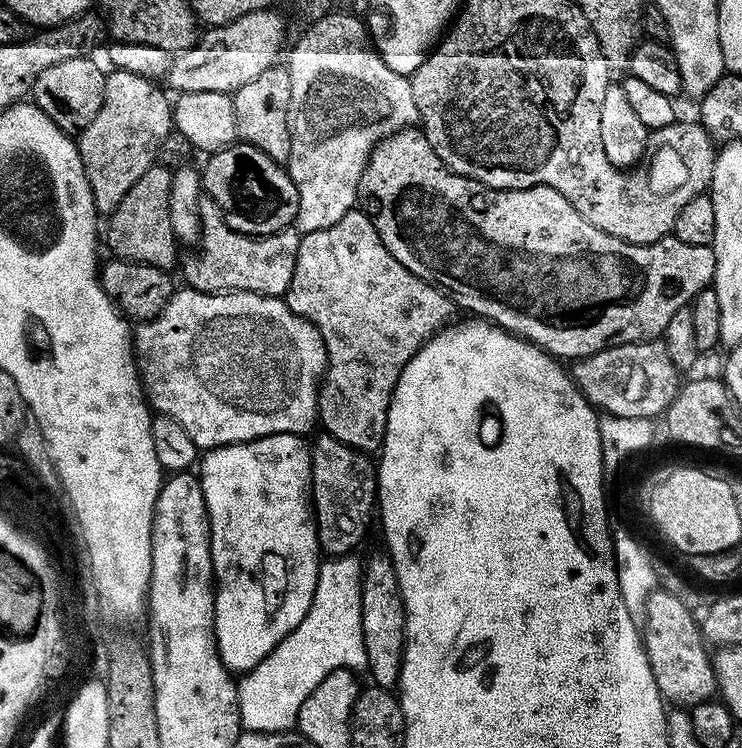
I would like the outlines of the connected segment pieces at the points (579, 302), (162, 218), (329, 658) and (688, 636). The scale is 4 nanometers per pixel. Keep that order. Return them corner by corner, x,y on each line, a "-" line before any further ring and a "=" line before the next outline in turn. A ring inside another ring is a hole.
416,130
397,132
394,142
382,142
372,154
372,159
366,166
366,170
360,179
360,191
358,204
367,212
371,220
375,220
376,229
390,254
406,266
418,278
426,283
433,284
441,292
452,297
452,303
457,309
465,308
465,313
473,317
487,320
489,324
495,324
497,328
503,328
505,332
511,332
513,336
519,336
522,340
528,340
537,348
544,349
549,356
561,358
565,356
568,362
575,362
581,356
589,356
600,352
603,348
609,348
615,344
638,344
651,341
659,337
666,330
667,322
678,310
689,307
693,298
709,287
716,277
716,259
711,246
690,246
690,242
682,242
675,234
664,236
653,244
631,244
622,238
614,238
614,234
606,234
606,230
598,230
598,226
590,226
558,190
546,186
534,186
533,188
487,188
485,184
479,184
465,176
459,176
451,172
438,158
433,141
427,140
=
160,162
152,165
130,186
126,198
107,217
108,220
108,248
117,260
133,260
146,266
172,270
176,264
176,248
178,241
174,230
170,226
170,186
172,185
173,169
164,167
=
349,554
346,556
338,556
328,558
321,563
320,573
318,574
318,582
316,583
316,593
312,599
310,610
306,610
306,618
302,618
302,622
298,622
298,626
292,631
289,636
282,638
282,642
278,642
278,646
266,658
262,658
262,662
254,665
249,672
243,673
238,680
238,691
240,694
240,722
241,725
249,732
287,732
296,723
296,715
302,706
302,702
306,702
306,698
310,698
310,694
318,686
318,682
322,682
322,678
326,678
326,674
330,674
339,668
347,668
349,670
364,670
367,669
367,654
366,646
363,642
362,630
362,578
365,565
359,555
=
661,588
648,598
642,615
642,639
656,684
667,701
684,708
713,699
718,690
715,665
710,652
708,656
703,629
695,618
693,611

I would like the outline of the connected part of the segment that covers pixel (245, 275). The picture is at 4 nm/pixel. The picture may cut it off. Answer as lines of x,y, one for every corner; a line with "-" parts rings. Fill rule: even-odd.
211,198
201,199
200,202
200,238
198,249
200,256
192,256
184,264
184,281
187,287
198,292
253,292
259,296
283,297
290,286
290,278
294,278
294,262
298,258
298,246
301,233
291,227
283,228
269,236
245,236
243,232
235,232
224,221
224,213

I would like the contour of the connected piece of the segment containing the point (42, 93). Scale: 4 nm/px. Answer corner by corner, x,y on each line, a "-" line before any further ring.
87,56
71,58
56,66
42,70
30,93
31,99
56,123
63,132
79,134
94,122
94,114
102,110
102,98
106,90
105,69
100,69
95,59

